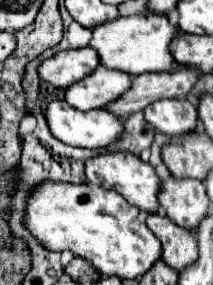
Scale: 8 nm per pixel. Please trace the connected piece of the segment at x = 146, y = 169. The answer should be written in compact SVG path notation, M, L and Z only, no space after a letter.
M103 152L99 156L93 156L89 160L85 160L85 176L89 184L95 186L103 186L103 188L113 188L115 192L119 192L129 204L137 206L143 212L159 212L159 202L157 202L157 192L161 186L159 176L155 174L153 166L143 162L139 156L131 154L131 152Z

